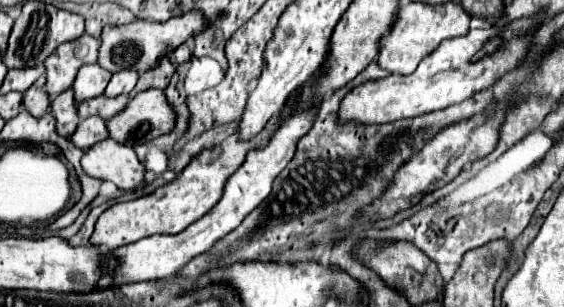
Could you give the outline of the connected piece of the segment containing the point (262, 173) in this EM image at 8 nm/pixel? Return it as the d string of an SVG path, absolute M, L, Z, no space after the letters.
M312 110L296 112L292 116L286 116L282 126L270 138L268 146L248 152L244 164L228 178L220 202L208 214L204 214L200 220L190 224L180 234L174 234L174 236L148 236L148 238L142 238L142 240L134 242L134 244L122 246L114 252L108 252L108 254L120 254L120 274L124 274L124 278L128 278L128 282L170 278L184 264L188 264L192 258L196 258L198 254L208 252L220 238L224 238L228 232L232 232L236 226L240 226L240 222L270 194L274 178L292 160L292 154L296 150L296 142L310 130L310 126L312 126Z

